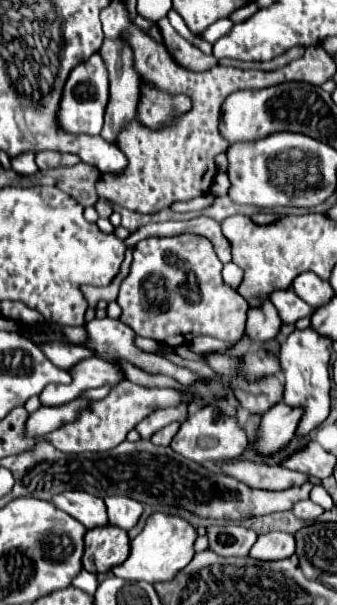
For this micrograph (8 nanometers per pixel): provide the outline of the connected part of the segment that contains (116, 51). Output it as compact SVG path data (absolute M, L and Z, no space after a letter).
M104 39L102 47L100 47L100 57L106 65L106 71L108 71L108 79L110 79L110 99L108 99L108 105L106 105L106 113L104 113L104 127L102 127L102 137L106 141L114 141L118 131L122 129L122 125L132 119L136 115L136 107L138 107L138 85L140 85L140 77L134 71L134 65L132 65L132 51L126 43L126 39L118 39L118 41L112 41L112 39Z

